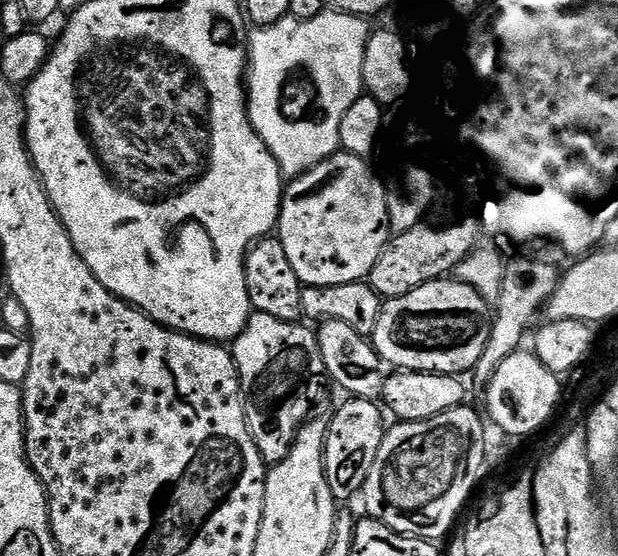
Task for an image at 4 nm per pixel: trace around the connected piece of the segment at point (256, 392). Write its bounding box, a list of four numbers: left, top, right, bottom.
[230,311,324,466]

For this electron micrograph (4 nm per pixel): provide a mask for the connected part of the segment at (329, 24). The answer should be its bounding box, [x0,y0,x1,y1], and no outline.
[246,10,370,178]

